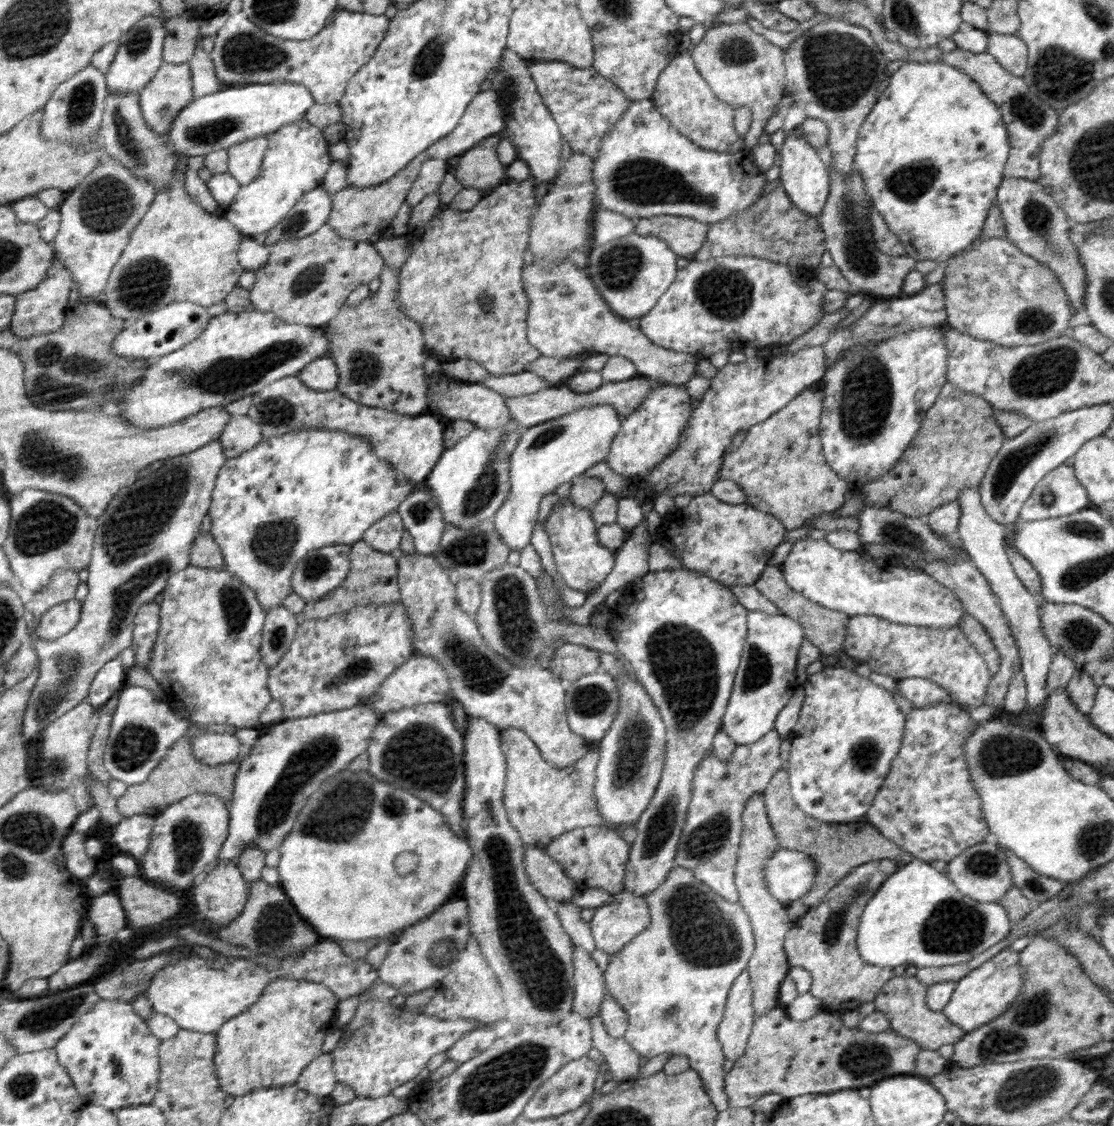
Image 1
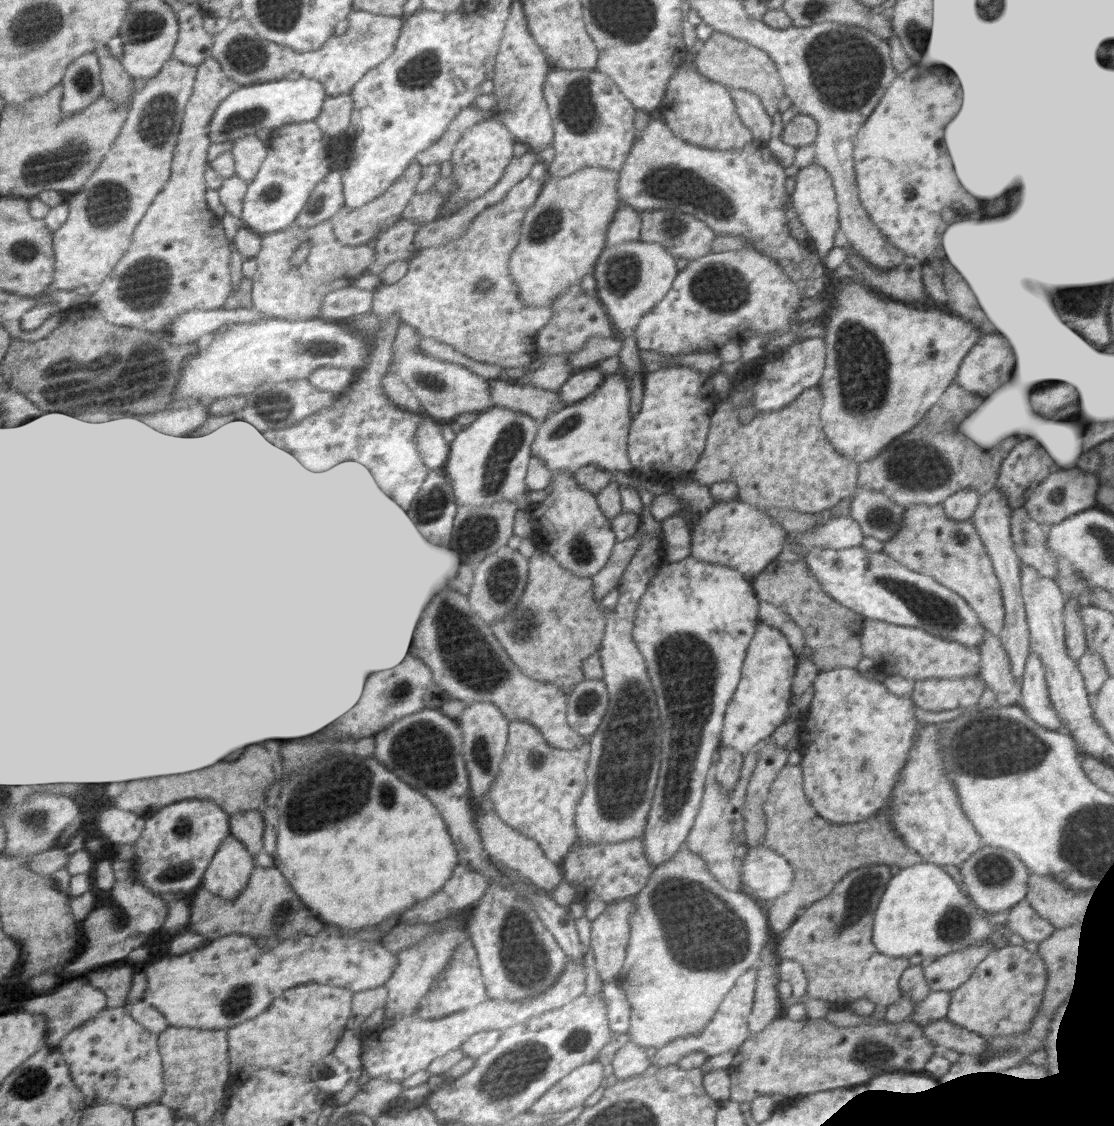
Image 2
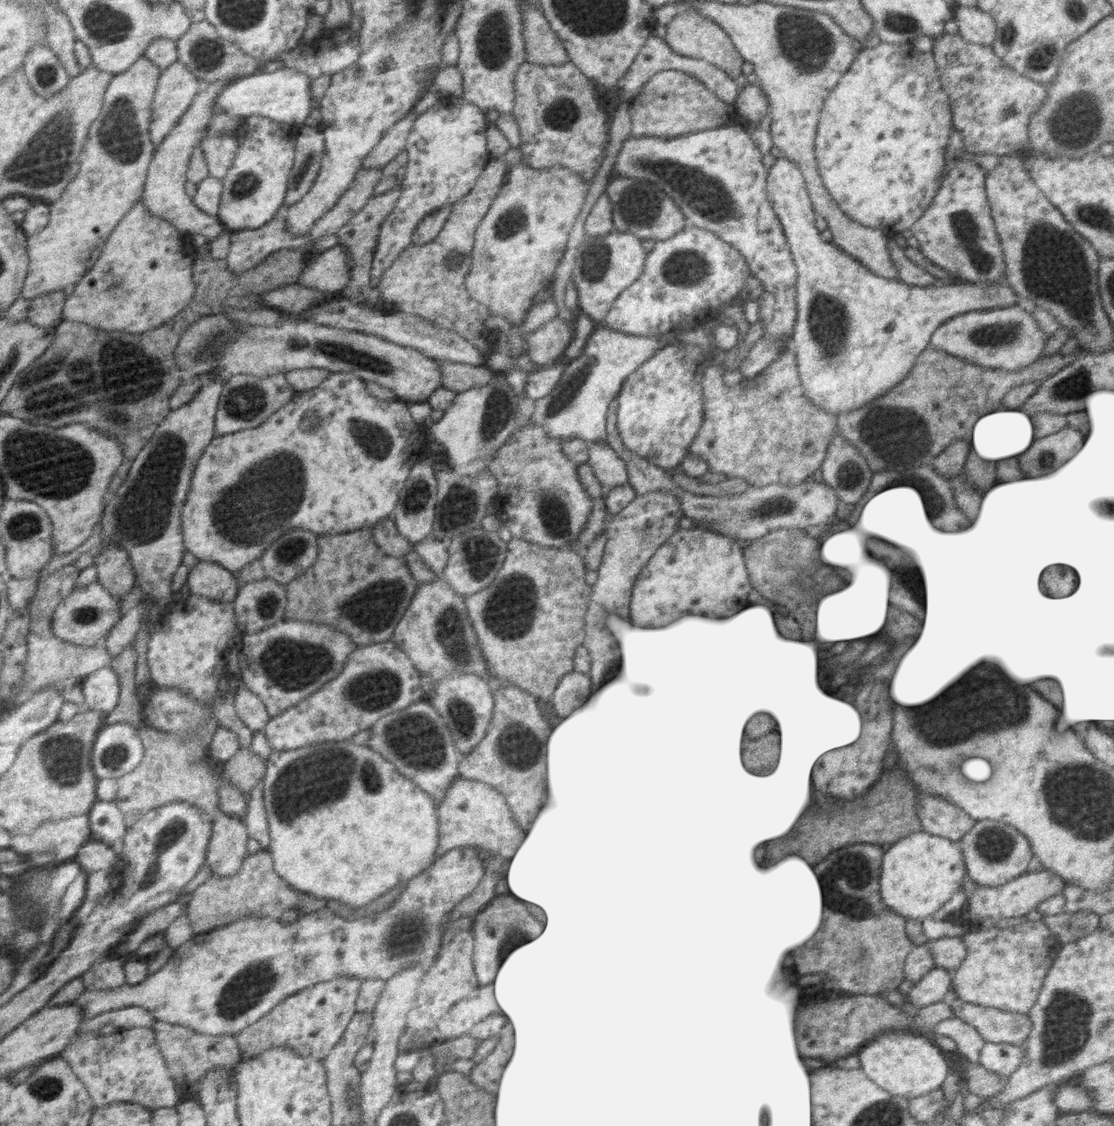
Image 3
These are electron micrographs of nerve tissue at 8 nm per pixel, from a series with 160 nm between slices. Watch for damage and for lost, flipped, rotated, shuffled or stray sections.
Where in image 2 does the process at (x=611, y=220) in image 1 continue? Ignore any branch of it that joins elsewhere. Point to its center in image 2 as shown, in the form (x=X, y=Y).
(x=626, y=228)

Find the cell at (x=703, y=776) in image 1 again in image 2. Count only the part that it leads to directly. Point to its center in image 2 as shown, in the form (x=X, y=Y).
(x=719, y=835)

